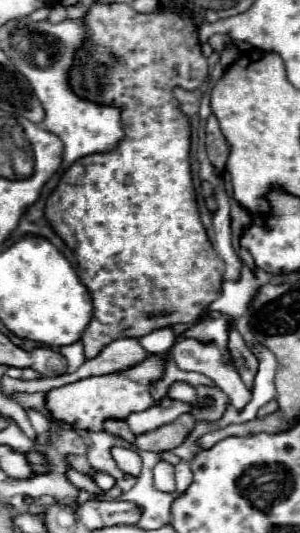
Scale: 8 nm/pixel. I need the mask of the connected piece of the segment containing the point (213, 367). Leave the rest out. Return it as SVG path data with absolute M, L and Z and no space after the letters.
M183 339L183 341L179 341L179 343L173 345L173 361L175 361L175 365L181 371L199 371L199 373L207 375L209 379L215 379L215 383L231 397L231 403L235 405L237 411L243 411L245 405L251 401L249 389L243 385L243 381L241 381L239 373L235 371L235 367L224 361L217 345L213 343L199 343L195 339Z

